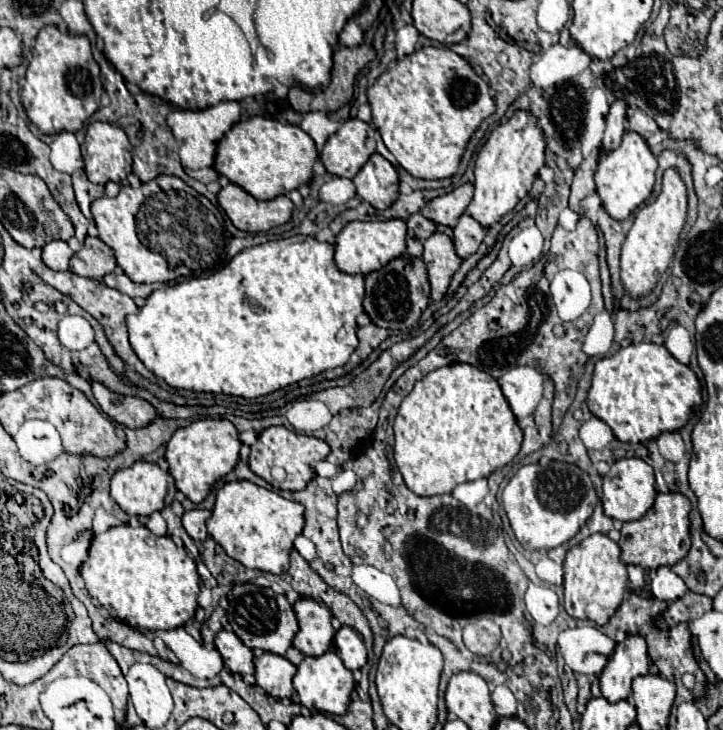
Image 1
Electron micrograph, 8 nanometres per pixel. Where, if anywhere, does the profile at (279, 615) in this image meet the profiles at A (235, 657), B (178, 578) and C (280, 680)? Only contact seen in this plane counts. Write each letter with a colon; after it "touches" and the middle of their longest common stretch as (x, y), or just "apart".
A: touches (241, 640)
B: apart
C: touches (274, 653)

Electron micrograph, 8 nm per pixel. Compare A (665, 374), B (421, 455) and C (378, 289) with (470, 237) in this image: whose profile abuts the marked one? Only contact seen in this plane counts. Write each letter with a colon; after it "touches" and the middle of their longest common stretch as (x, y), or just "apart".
A: apart
B: apart
C: apart

